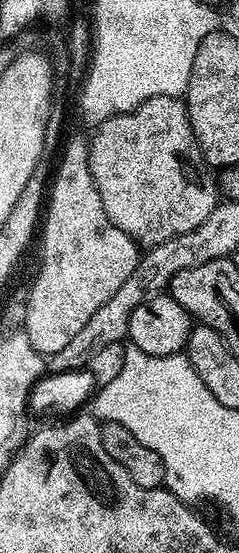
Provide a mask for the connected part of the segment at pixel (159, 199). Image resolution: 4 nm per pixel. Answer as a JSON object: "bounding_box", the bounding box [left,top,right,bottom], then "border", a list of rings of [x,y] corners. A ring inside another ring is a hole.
{"bounding_box":[89,96,219,249],"border":[[[175,96],[147,98],[133,112],[110,116],[96,125],[97,133],[89,144],[89,169],[99,190],[103,210],[110,222],[126,232],[142,249],[195,230],[207,222],[219,203],[219,188],[201,159],[201,148],[191,130],[184,99]]]}

